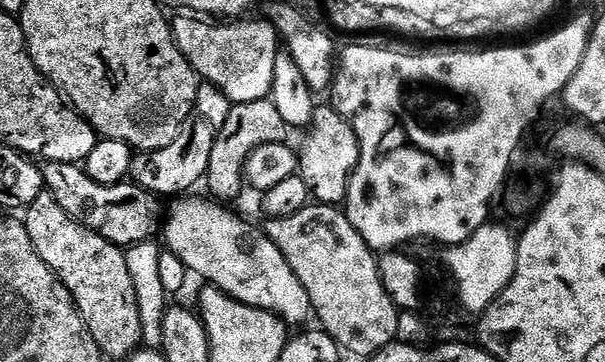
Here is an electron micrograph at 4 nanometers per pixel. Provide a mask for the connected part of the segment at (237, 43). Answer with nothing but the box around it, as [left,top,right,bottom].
[170,16,281,102]

